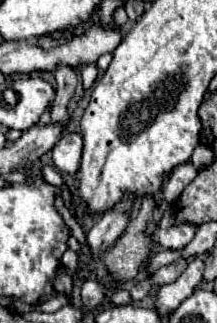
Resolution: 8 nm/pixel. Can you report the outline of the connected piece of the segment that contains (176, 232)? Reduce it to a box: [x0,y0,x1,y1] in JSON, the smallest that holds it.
[155,205,197,251]

